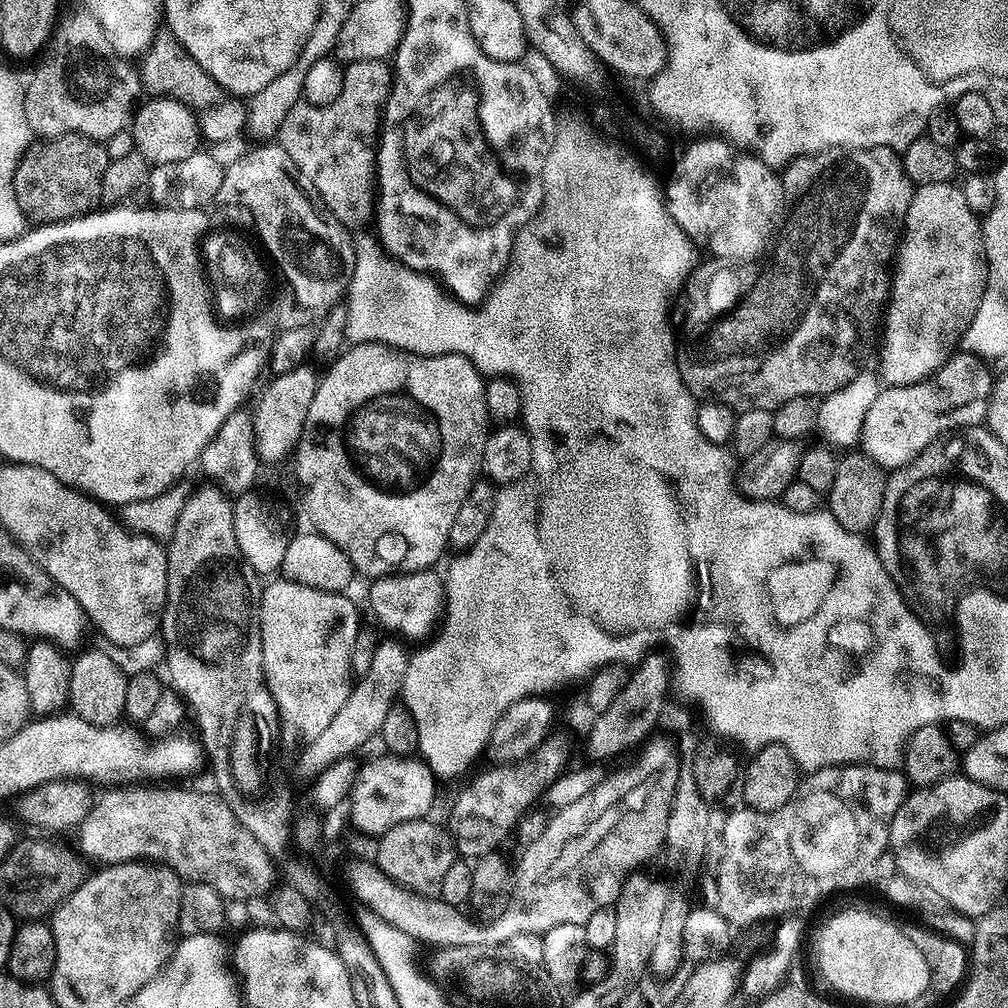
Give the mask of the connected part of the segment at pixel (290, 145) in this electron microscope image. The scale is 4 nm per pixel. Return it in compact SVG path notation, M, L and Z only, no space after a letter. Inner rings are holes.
M363 60L362 62L354 62L348 64L344 69L344 81L342 82L342 94L338 94L338 98L334 98L334 102L330 102L330 106L314 106L307 102L301 102L294 106L294 110L290 110L290 114L286 114L285 121L282 122L278 133L278 143L280 147L286 150L286 154L290 154L290 158L296 166L296 172L311 187L314 189L315 195L323 200L324 207L335 216L336 221L344 225L349 230L360 230L363 224L373 223L374 213L378 208L378 133L382 128L382 113L384 111L384 104L388 101L388 95L392 89L392 78L394 75L394 68L388 60Z

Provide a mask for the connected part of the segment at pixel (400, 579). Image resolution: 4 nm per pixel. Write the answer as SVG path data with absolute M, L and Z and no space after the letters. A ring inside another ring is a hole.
M436 570L401 572L394 576L381 576L373 579L369 584L372 585L368 588L368 604L376 615L375 623L381 629L384 627L388 634L395 634L397 637L405 636L405 638L400 637L405 641L424 639L427 641L437 631L446 611L441 573L436 573Z

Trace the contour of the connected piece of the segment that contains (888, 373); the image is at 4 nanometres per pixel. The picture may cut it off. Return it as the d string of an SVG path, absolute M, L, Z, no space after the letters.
M955 183L946 184L922 184L912 193L912 201L908 207L908 213L904 219L902 235L898 241L898 247L894 257L894 271L890 276L890 291L886 311L882 316L882 340L884 345L880 348L880 376L888 386L899 386L901 384L918 384L921 380L928 379L941 368L948 357L957 351L960 335L970 326L978 306L982 302L984 293L984 277L986 275L986 265L982 259L982 224L976 215L966 206L966 198L962 198L962 190Z

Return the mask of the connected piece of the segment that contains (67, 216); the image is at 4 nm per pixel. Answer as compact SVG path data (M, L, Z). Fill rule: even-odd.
M60 134L45 146L40 156L40 200L49 221L76 220L97 211L110 159L110 153L104 148L107 147L99 140L75 134Z

